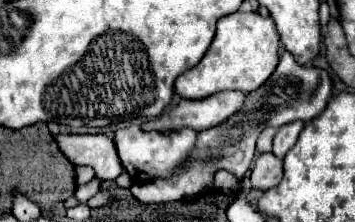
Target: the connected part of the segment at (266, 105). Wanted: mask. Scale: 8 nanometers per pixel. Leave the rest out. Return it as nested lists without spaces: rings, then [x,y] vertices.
[[[284,52],[280,56],[278,68],[272,72],[268,82],[262,84],[260,90],[248,94],[242,112],[234,114],[216,128],[198,132],[194,154],[190,154],[192,158],[188,158],[186,164],[180,170],[176,170],[176,174],[168,180],[150,180],[132,186],[134,198],[138,198],[144,204],[154,204],[154,202],[174,202],[186,196],[194,196],[212,186],[212,176],[216,170],[228,170],[238,180],[242,180],[252,164],[256,138],[268,124],[288,124],[294,120],[310,122],[312,118],[322,114],[330,96],[332,96],[332,80],[324,68],[302,66],[294,60],[290,52]]]

